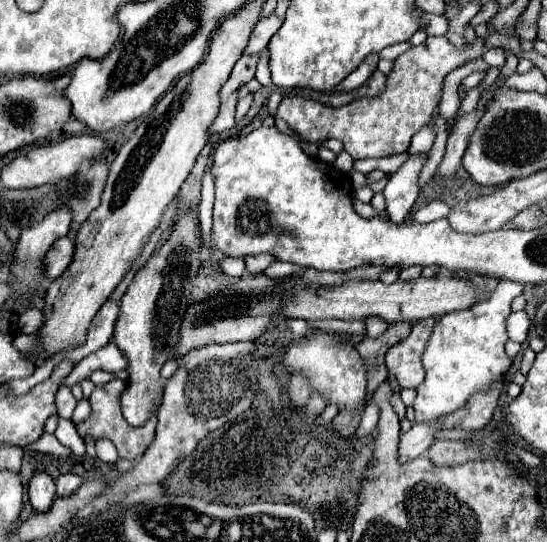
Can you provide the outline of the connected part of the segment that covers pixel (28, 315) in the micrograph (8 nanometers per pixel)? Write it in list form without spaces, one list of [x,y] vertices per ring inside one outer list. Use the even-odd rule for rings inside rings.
[[[36,308],[28,310],[33,311],[26,311],[19,317],[18,330],[23,334],[35,333],[43,323],[43,314],[40,310]]]

